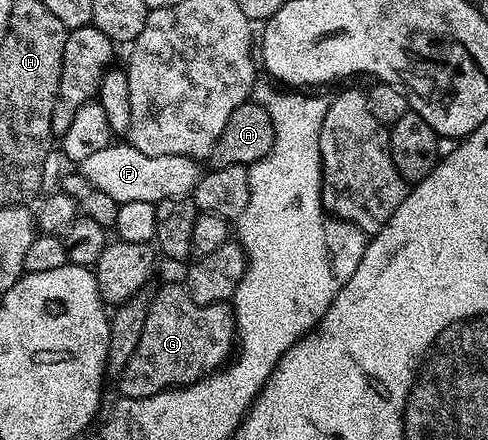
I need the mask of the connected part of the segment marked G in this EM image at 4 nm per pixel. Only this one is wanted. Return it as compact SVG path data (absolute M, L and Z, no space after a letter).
M186 286L163 287L154 292L149 317L145 317L145 329L141 329L141 341L137 341L137 349L133 349L129 365L125 365L123 374L118 376L117 383L123 390L120 392L129 399L144 399L172 387L187 387L198 379L214 375L232 358L236 347L235 313L227 303L198 303L193 301Z

